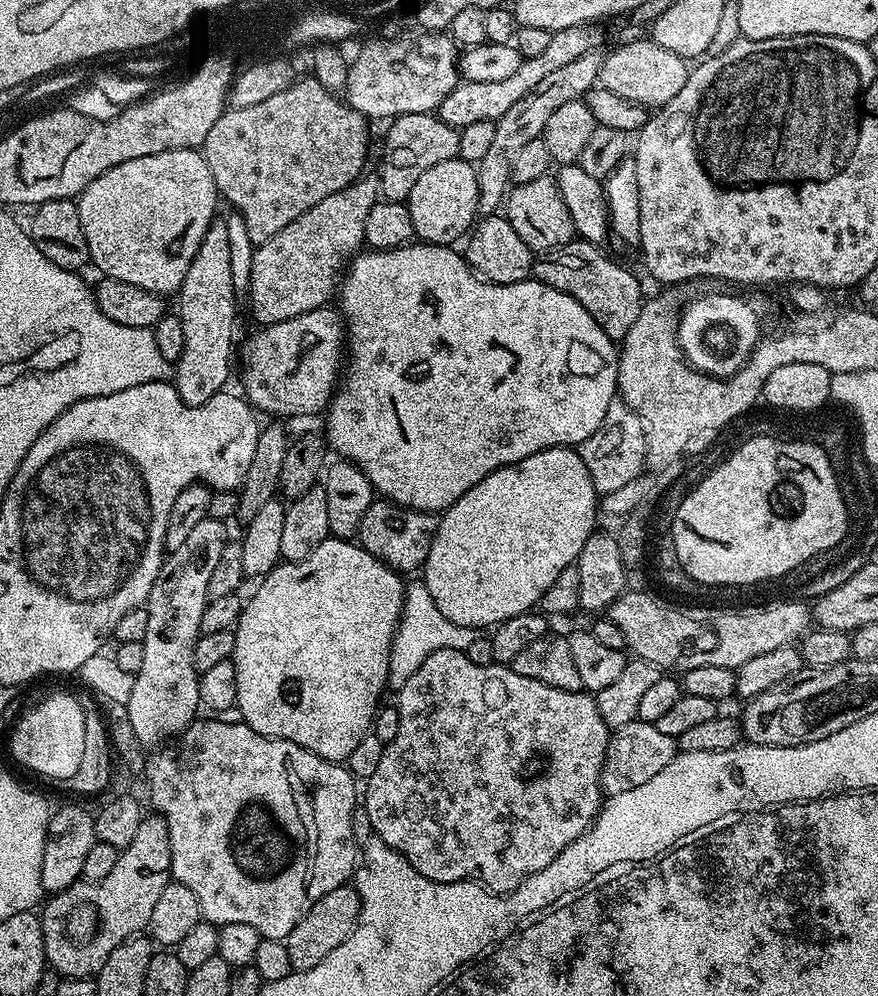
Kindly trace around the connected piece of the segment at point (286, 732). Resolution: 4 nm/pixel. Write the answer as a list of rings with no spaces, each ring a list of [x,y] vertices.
[[[329,538],[324,540],[306,559],[293,564],[281,562],[259,581],[256,593],[240,609],[240,618],[236,622],[234,638],[234,650],[231,662],[234,666],[234,674],[238,678],[238,690],[236,691],[236,708],[240,712],[239,719],[250,725],[258,734],[272,736],[276,740],[289,740],[314,754],[323,760],[337,762],[347,761],[354,746],[362,742],[364,736],[373,731],[376,713],[381,707],[380,695],[388,688],[388,667],[390,666],[390,650],[392,639],[396,633],[396,627],[400,621],[400,615],[404,609],[404,590],[406,580],[401,573],[386,566],[374,554],[370,554],[361,548],[359,543],[348,538]]]

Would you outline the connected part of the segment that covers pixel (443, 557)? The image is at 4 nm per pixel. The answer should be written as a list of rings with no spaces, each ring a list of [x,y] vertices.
[[[575,447],[547,448],[538,454],[530,454],[530,458],[522,458],[522,462],[514,462],[510,466],[502,466],[486,474],[486,478],[478,482],[478,486],[470,486],[470,490],[466,490],[466,494],[462,494],[458,502],[444,509],[440,516],[440,525],[434,534],[434,546],[430,546],[430,554],[422,569],[422,583],[426,586],[426,590],[430,590],[430,598],[434,598],[438,610],[442,610],[442,614],[446,614],[450,622],[458,622],[458,626],[470,626],[481,630],[491,629],[501,624],[506,618],[514,618],[523,612],[531,612],[539,605],[542,594],[550,590],[554,578],[558,578],[562,570],[575,565],[586,540],[597,531],[596,514],[598,515],[598,494],[594,490],[594,482],[590,482],[590,474],[586,471],[586,465],[582,463],[579,451]]]

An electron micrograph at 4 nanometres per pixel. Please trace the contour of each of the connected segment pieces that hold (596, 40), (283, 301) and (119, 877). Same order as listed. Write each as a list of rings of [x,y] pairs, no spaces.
[[[599,23],[579,24],[554,32],[550,38],[550,47],[543,54],[538,54],[529,60],[524,59],[518,71],[511,78],[505,78],[503,82],[464,80],[456,84],[454,90],[450,90],[446,98],[442,98],[438,115],[442,118],[442,122],[459,129],[471,126],[474,122],[500,120],[502,114],[506,114],[506,110],[510,110],[510,106],[518,102],[518,98],[526,98],[526,94],[530,94],[530,90],[534,90],[534,86],[538,86],[538,82],[542,82],[542,78],[547,78],[553,70],[559,70],[561,66],[574,62],[574,58],[582,58],[582,54],[603,49],[604,32],[600,28],[603,27]]]
[[[365,175],[338,190],[338,194],[322,198],[318,206],[310,206],[306,214],[298,214],[290,226],[282,226],[274,238],[256,245],[246,299],[252,303],[252,316],[257,325],[298,318],[298,314],[325,307],[331,301],[328,299],[337,295],[342,269],[349,257],[361,251],[366,214],[370,214],[370,206],[374,206],[377,199],[377,177]]]
[[[159,814],[151,815],[141,819],[138,834],[134,834],[134,842],[122,849],[110,874],[96,883],[74,883],[66,890],[47,897],[48,905],[46,900],[44,912],[40,916],[40,925],[44,931],[44,959],[61,977],[95,977],[102,970],[106,958],[110,958],[110,954],[123,940],[131,940],[147,929],[150,914],[154,914],[154,906],[162,890],[166,890],[172,874],[170,836],[166,822]]]

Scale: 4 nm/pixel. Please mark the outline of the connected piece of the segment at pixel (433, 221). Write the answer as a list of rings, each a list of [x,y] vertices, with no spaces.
[[[447,160],[438,162],[438,166],[430,166],[426,174],[418,177],[418,183],[414,190],[410,190],[407,201],[410,210],[410,218],[414,222],[416,231],[415,239],[426,244],[447,244],[455,245],[455,240],[463,241],[469,235],[470,229],[478,220],[478,174],[476,173],[476,164],[470,161]]]

